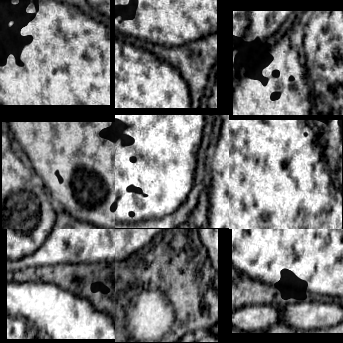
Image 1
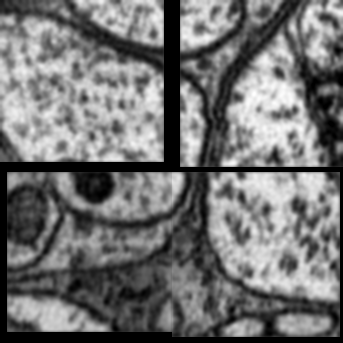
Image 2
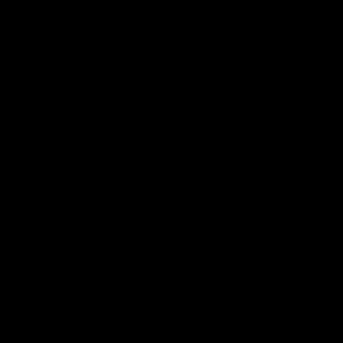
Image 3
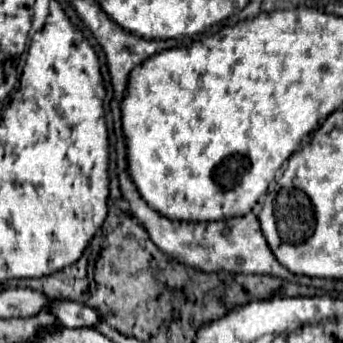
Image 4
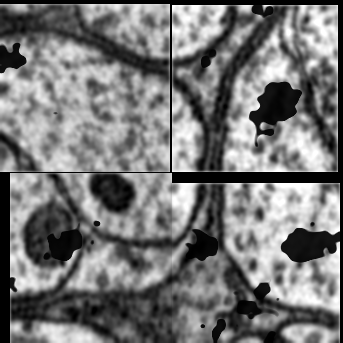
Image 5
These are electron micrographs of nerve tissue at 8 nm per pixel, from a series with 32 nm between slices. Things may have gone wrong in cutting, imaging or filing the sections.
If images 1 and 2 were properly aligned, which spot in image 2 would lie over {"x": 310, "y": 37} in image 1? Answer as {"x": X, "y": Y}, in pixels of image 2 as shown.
{"x": 308, "y": 26}

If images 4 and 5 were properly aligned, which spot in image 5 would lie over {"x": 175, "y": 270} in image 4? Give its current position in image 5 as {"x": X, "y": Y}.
{"x": 169, "y": 289}

